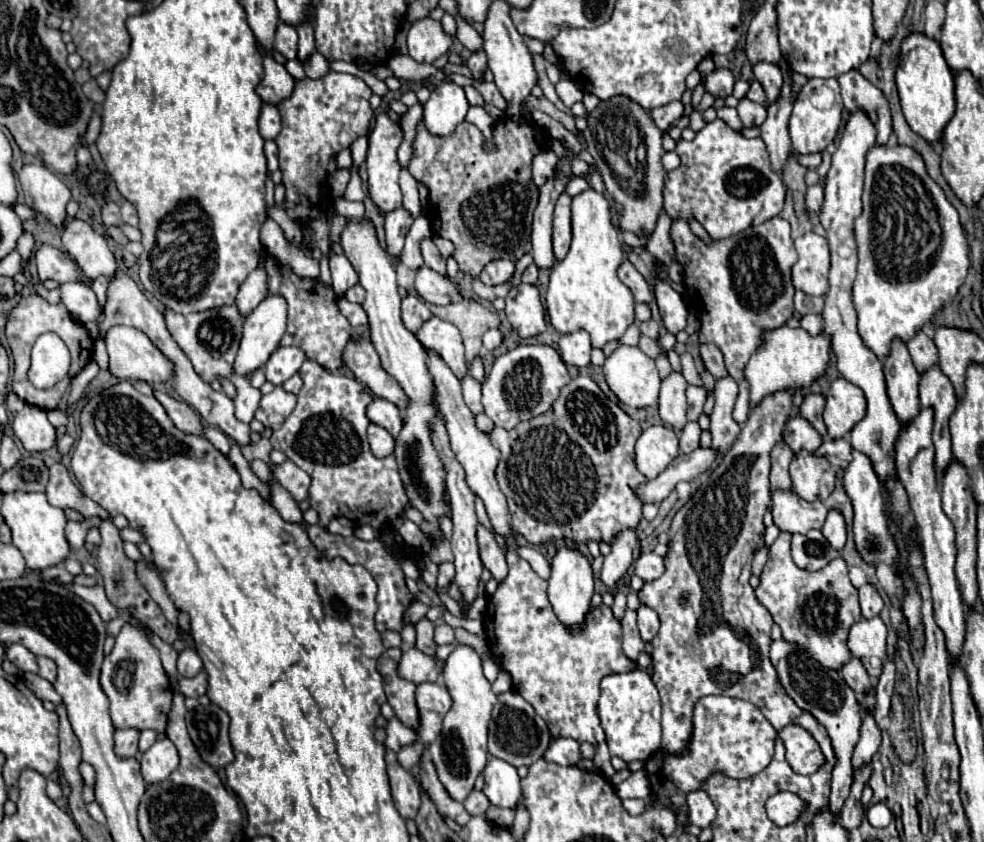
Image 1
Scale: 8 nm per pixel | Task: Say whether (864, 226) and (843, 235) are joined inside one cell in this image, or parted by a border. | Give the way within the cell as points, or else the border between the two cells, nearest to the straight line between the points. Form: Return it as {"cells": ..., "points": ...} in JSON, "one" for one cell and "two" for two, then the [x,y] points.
{"cells":"two","points":[[865,172],[863,194],[861,197],[863,210],[854,222],[858,263],[856,279],[852,289]]}

